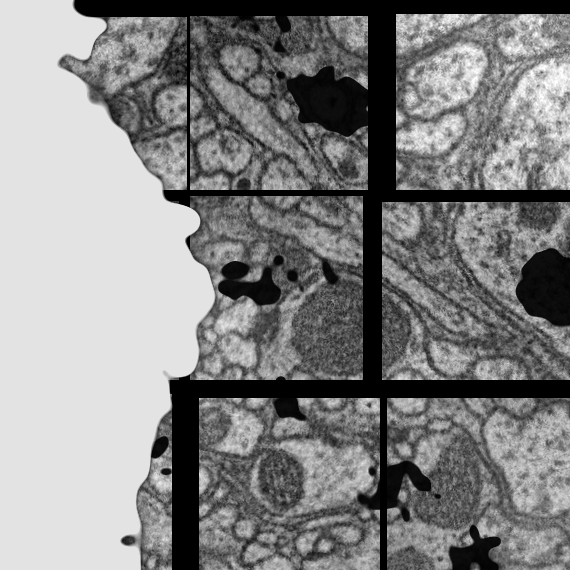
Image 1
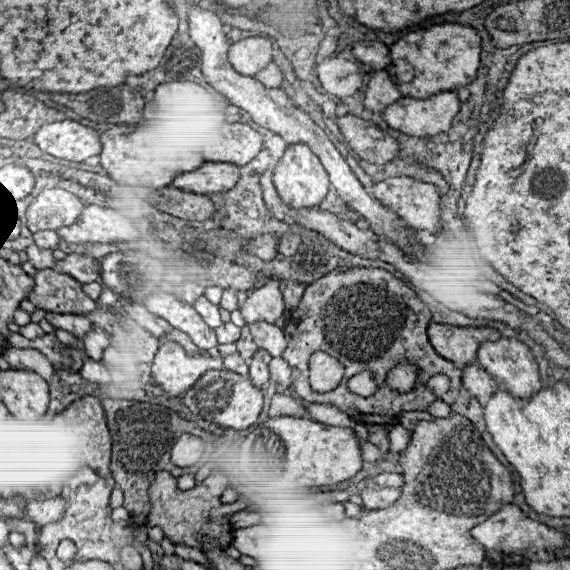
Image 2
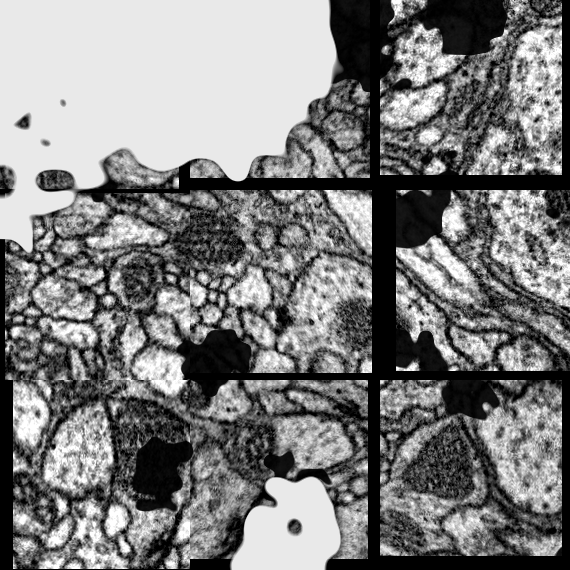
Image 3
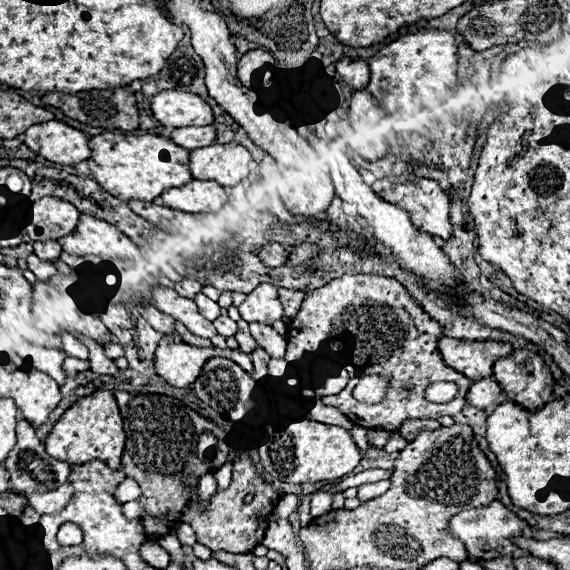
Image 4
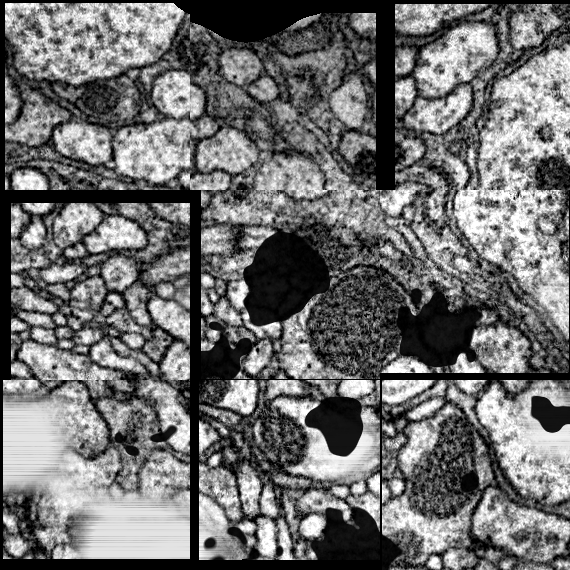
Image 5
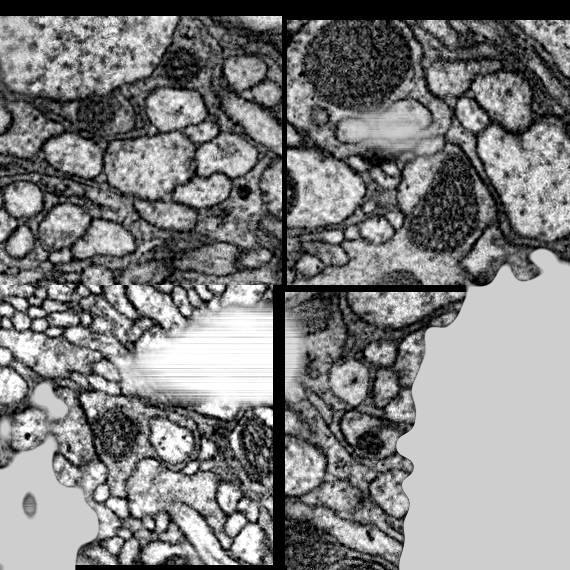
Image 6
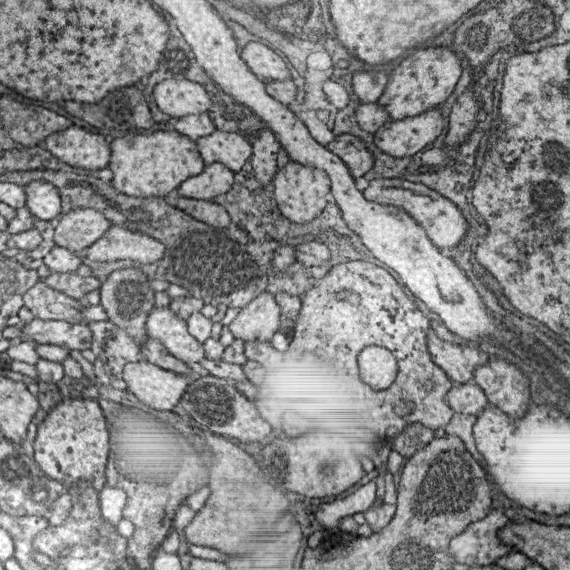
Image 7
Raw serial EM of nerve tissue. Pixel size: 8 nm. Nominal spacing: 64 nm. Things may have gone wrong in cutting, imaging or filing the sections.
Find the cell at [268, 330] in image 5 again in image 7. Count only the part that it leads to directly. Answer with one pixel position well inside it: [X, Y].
[259, 351]

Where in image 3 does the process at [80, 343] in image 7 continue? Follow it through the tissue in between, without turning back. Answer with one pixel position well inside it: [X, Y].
[69, 332]

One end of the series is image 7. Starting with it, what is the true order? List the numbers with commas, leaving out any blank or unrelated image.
7, 3, 4, 2, 1, 6, 5

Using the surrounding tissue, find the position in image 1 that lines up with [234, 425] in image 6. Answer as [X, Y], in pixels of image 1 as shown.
[252, 458]

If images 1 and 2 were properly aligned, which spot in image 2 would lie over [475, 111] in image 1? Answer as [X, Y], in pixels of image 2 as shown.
[471, 90]

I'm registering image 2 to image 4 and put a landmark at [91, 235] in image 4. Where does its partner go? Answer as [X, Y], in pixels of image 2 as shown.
[96, 227]

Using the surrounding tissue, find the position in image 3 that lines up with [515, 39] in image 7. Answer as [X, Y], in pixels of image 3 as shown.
[530, 15]

